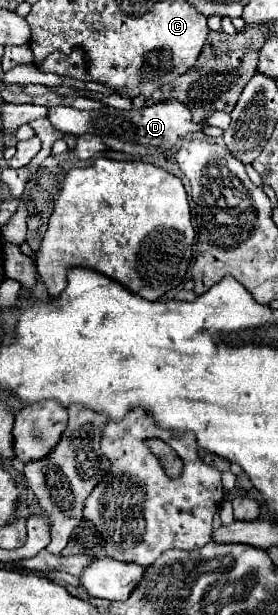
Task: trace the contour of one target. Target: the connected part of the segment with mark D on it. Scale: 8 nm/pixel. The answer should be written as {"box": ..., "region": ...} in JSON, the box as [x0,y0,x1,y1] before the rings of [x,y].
{"box":[47,99,199,155],"region":[[[167,99],[163,103],[149,105],[139,111],[121,111],[121,109],[113,109],[113,107],[81,111],[81,109],[57,105],[57,107],[47,107],[47,119],[61,133],[99,135],[103,139],[103,143],[107,143],[109,149],[131,153],[131,155],[149,155],[149,153],[159,153],[159,151],[171,149],[181,137],[185,137],[193,131],[199,131],[199,127],[191,121],[189,109],[175,99]]]}

